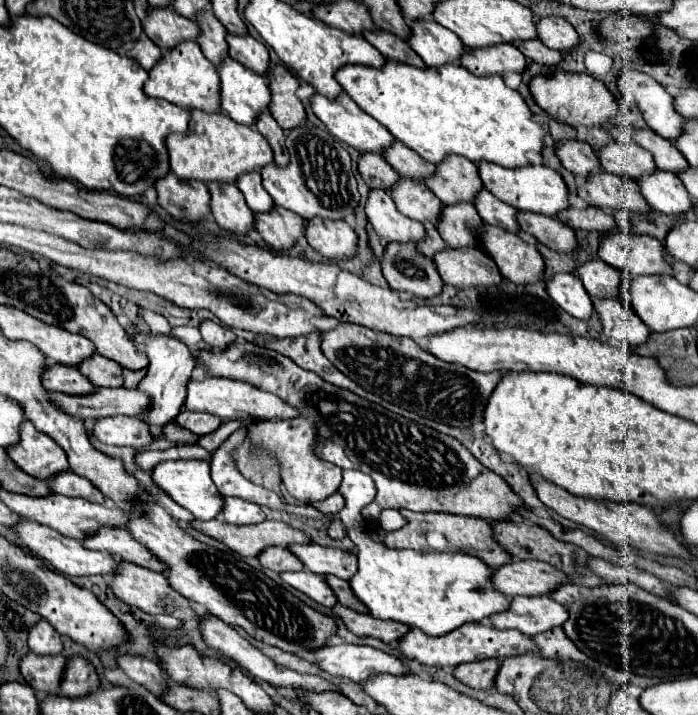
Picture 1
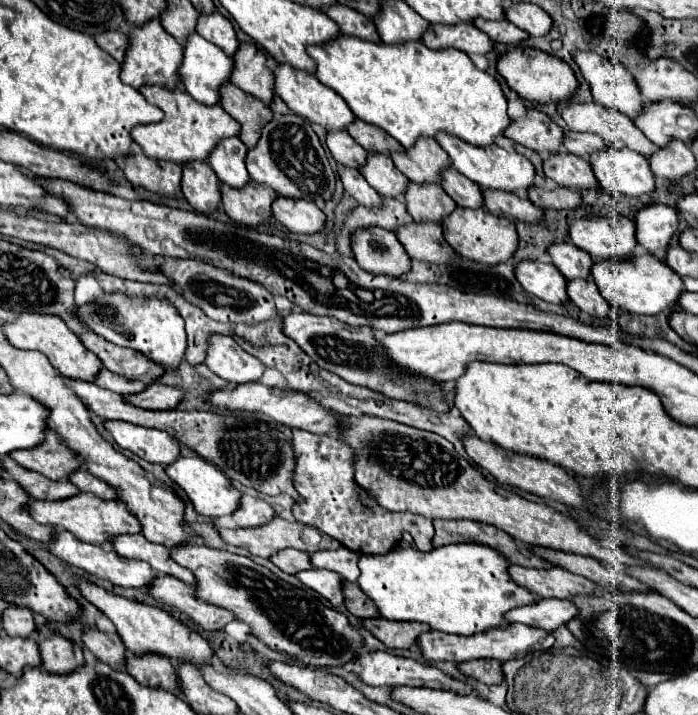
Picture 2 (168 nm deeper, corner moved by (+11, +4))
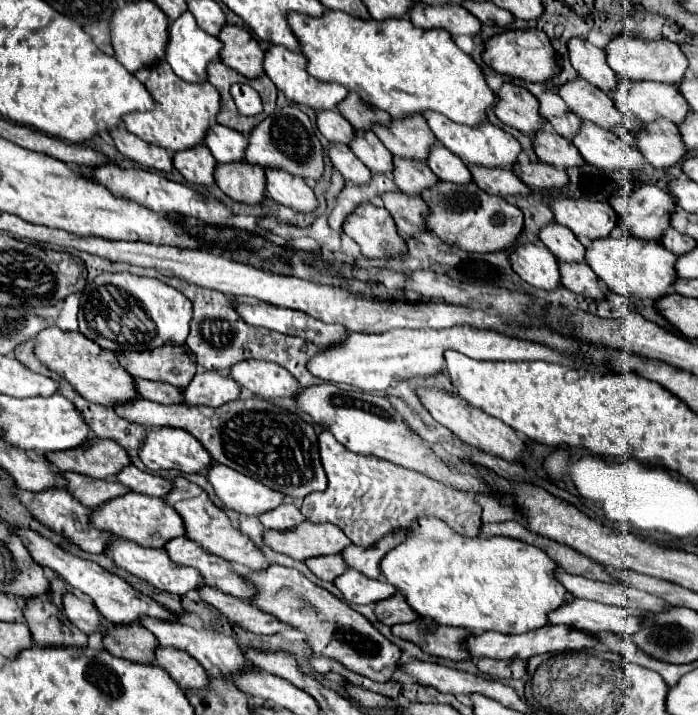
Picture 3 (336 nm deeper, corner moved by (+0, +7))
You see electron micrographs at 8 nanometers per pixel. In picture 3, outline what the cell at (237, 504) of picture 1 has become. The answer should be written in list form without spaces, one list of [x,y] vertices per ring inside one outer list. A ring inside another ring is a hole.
[[[282,503],[278,509],[268,511],[264,515],[260,515],[260,521],[266,529],[276,529],[276,531],[286,531],[292,529],[300,523],[306,521],[306,517],[300,513],[300,509],[292,503]]]

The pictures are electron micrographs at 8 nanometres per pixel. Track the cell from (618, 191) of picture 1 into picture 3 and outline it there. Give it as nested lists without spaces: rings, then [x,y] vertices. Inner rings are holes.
[[[552,131],[536,133],[536,137],[532,137],[532,147],[540,161],[554,167],[568,169],[568,167],[578,167],[584,163],[580,153],[576,153],[576,147],[572,145],[572,141]]]

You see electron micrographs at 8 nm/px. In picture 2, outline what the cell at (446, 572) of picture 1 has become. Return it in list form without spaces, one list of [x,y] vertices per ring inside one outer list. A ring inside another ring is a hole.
[[[449,544],[449,546],[429,550],[425,554],[413,548],[407,548],[407,550],[397,548],[383,556],[361,554],[359,556],[361,576],[357,584],[373,600],[373,604],[379,610],[379,616],[385,620],[413,620],[413,622],[429,624],[431,630],[469,636],[473,632],[483,632],[483,630],[507,624],[503,620],[503,614],[507,610],[525,606],[537,600],[529,590],[517,586],[507,576],[507,566],[509,562],[503,556],[499,556],[493,548],[483,544]]]

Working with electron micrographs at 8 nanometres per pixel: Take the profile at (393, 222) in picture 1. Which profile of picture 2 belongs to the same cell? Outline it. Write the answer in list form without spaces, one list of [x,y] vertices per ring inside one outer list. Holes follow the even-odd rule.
[[[341,168],[339,178],[345,186],[345,190],[357,200],[357,204],[367,206],[367,208],[381,208],[381,196],[367,184],[367,180],[361,176],[359,170],[353,168]]]

